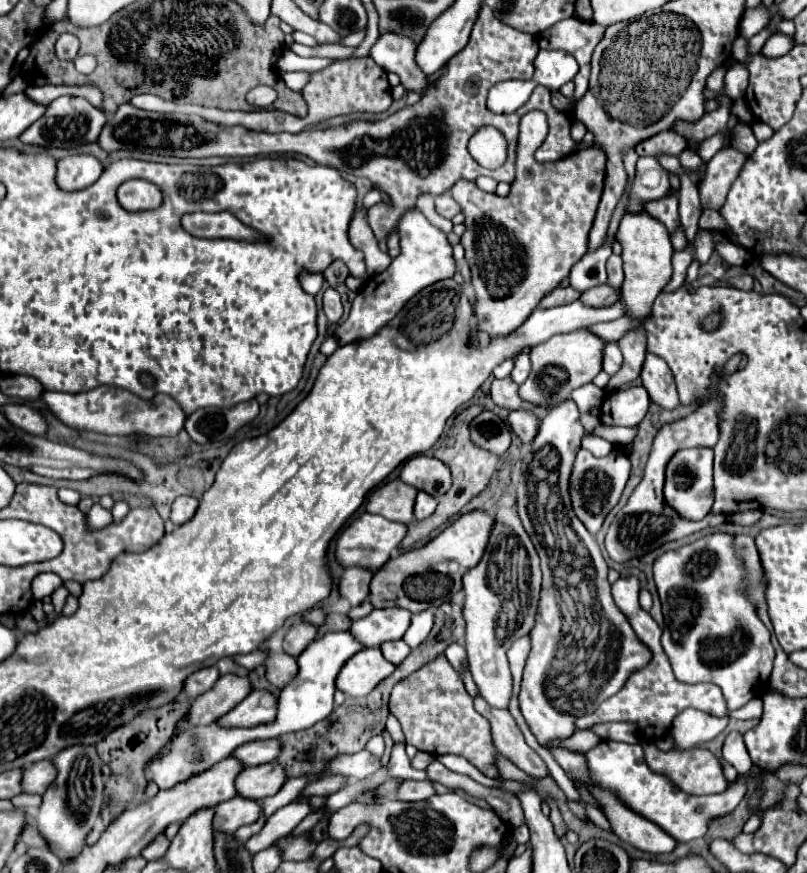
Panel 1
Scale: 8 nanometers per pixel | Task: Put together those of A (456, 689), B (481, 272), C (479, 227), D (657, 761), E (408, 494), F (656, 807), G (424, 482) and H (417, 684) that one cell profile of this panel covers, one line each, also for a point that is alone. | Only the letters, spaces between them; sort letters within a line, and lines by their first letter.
A H
B C
D
E
F
G

